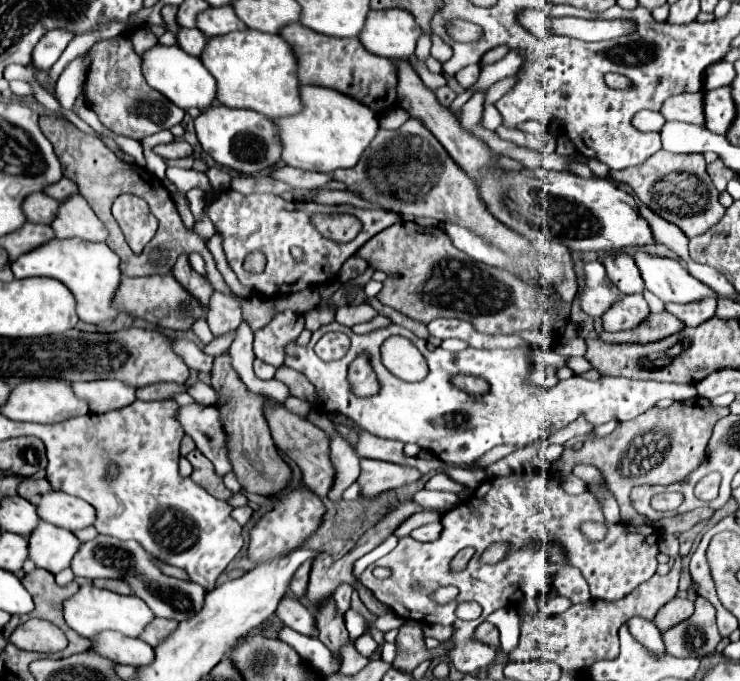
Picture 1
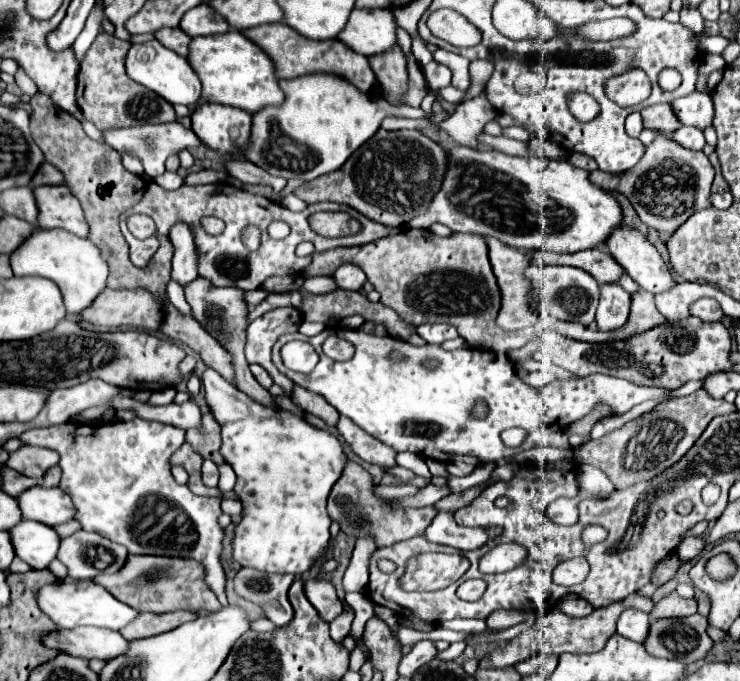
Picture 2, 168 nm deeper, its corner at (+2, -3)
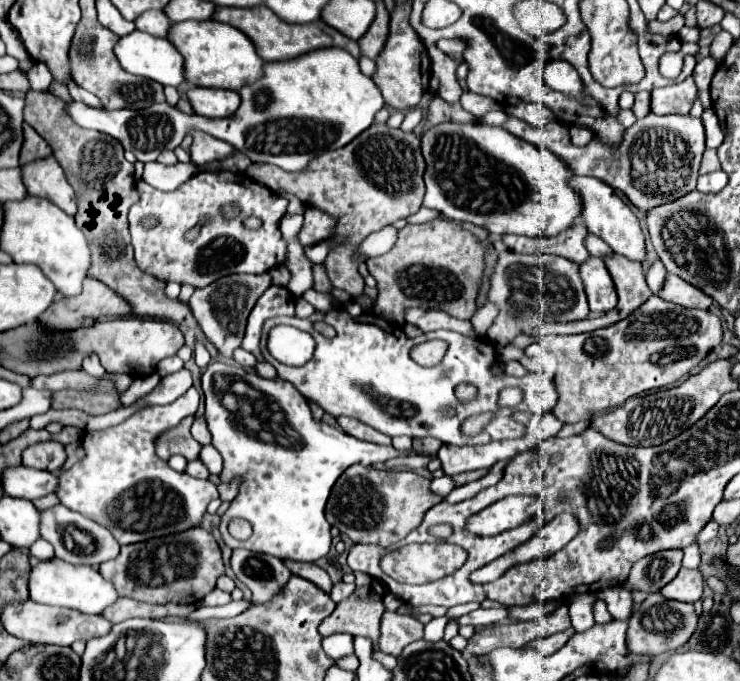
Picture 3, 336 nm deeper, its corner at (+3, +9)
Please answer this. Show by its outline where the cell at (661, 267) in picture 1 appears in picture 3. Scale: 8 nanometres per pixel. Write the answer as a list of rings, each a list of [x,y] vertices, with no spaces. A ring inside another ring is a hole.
[[[573,176],[571,180],[571,186],[575,190],[579,190],[579,194],[583,196],[583,220],[589,228],[589,232],[593,232],[595,236],[603,238],[615,254],[621,254],[633,262],[639,262],[643,264],[643,260],[647,258],[647,250],[645,250],[645,236],[641,232],[641,226],[639,226],[639,220],[637,216],[631,212],[631,208],[617,196],[617,192],[597,180],[597,178],[583,178],[583,176]]]

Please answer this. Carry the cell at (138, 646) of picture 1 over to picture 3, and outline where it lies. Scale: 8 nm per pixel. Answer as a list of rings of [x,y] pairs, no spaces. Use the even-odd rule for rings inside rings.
[[[27,600],[25,604],[9,604],[3,610],[3,626],[7,632],[13,636],[27,640],[29,644],[57,644],[57,646],[71,646],[77,640],[91,640],[91,638],[101,638],[111,630],[111,622],[103,616],[89,616],[81,614],[69,608],[55,608],[55,606],[45,606],[45,604],[35,604],[33,600]]]

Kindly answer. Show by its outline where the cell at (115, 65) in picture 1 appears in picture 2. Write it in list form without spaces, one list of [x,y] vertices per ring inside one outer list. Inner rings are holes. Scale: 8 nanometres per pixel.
[[[98,36],[80,62],[78,72],[78,106],[86,120],[96,128],[126,128],[138,124],[158,124],[176,120],[174,108],[170,102],[160,98],[156,92],[132,82],[126,76],[124,58],[130,48],[130,42],[118,40],[116,36]]]

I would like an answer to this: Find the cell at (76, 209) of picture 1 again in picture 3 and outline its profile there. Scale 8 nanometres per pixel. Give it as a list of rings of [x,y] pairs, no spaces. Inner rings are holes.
[[[49,156],[47,160],[35,160],[35,164],[27,164],[23,170],[23,184],[31,196],[43,198],[59,206],[65,214],[75,216],[77,200],[75,192],[65,180],[63,168],[59,162]]]

